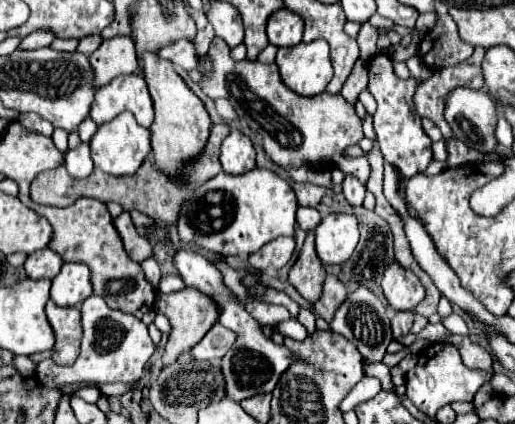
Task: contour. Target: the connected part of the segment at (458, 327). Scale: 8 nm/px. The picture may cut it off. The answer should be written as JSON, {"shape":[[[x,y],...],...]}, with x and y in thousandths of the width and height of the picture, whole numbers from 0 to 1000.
{"shape":[[[876,738],[876,743],[872,743],[872,748],[864,748],[856,762],[864,767],[864,776],[868,776],[872,785],[895,785],[895,790],[911,790],[911,776],[907,776],[907,767],[903,767],[899,748],[891,748],[887,738]]]}

